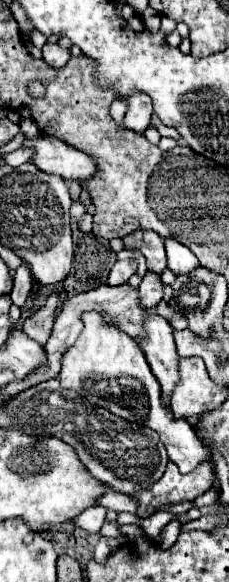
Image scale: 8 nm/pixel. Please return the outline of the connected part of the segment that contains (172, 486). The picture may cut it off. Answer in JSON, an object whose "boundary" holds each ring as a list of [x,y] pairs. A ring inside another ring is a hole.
{"boundary":[[[169,462],[167,470],[161,480],[145,490],[135,490],[129,494],[139,502],[137,516],[149,518],[153,512],[163,504],[177,504],[185,500],[195,500],[197,496],[205,494],[213,484],[213,470],[209,464],[199,464],[191,474],[181,474],[179,468]]]}

